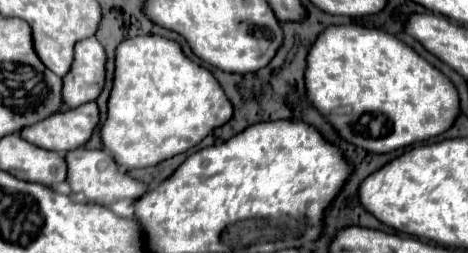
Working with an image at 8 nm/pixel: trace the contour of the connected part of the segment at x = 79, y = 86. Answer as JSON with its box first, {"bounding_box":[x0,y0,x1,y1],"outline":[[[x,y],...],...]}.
{"bounding_box":[62,37,104,107],"outline":[[[90,37],[74,45],[74,61],[70,73],[62,77],[62,101],[68,107],[94,101],[104,85],[104,49]]]}

